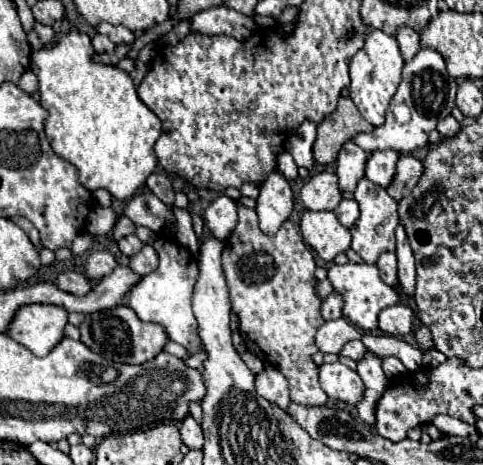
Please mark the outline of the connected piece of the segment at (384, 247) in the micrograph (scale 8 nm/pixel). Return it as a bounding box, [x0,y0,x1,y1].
[350,177,398,265]

